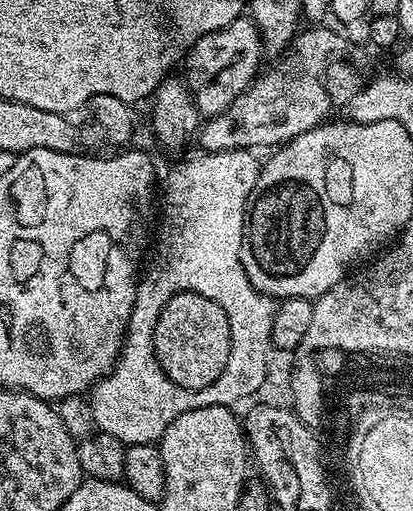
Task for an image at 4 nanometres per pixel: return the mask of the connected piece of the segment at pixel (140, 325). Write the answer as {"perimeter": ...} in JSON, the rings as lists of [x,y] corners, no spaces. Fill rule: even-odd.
{"perimeter":[[[224,150],[218,154],[202,153],[201,158],[193,158],[190,162],[185,162],[182,166],[177,166],[165,178],[165,211],[161,214],[161,239],[157,242],[157,255],[153,258],[153,263],[149,266],[149,271],[144,271],[143,277],[137,284],[137,296],[133,311],[129,317],[129,328],[125,332],[125,345],[121,347],[121,357],[117,359],[117,365],[113,367],[113,373],[102,378],[96,386],[93,387],[91,393],[88,395],[91,408],[95,412],[95,422],[97,430],[103,434],[110,434],[115,436],[115,440],[124,442],[126,446],[134,446],[135,444],[147,444],[152,442],[154,444],[160,443],[163,432],[167,432],[167,428],[171,424],[171,420],[175,420],[183,412],[191,412],[195,408],[203,408],[204,406],[225,406],[225,392],[229,392],[229,388],[225,388],[225,376],[219,380],[214,380],[208,383],[208,387],[202,389],[188,389],[183,388],[180,384],[175,384],[170,376],[167,376],[163,368],[160,366],[158,353],[155,352],[155,336],[165,338],[162,334],[155,334],[155,324],[159,324],[163,316],[163,308],[167,308],[167,304],[171,301],[171,296],[179,296],[179,292],[191,292],[196,295],[208,295],[209,298],[215,300],[220,308],[223,308],[224,315],[227,316],[228,323],[231,324],[230,335],[232,341],[230,342],[231,352],[231,373],[227,376],[235,376],[237,380],[245,380],[241,382],[243,388],[258,388],[262,384],[265,373],[267,372],[268,354],[271,349],[273,337],[271,336],[271,328],[273,327],[273,314],[275,311],[274,299],[264,295],[260,290],[256,290],[251,284],[251,280],[247,276],[247,272],[243,268],[243,260],[241,259],[241,245],[243,244],[243,232],[245,231],[245,212],[249,204],[249,197],[257,183],[257,177],[261,175],[262,163],[257,162],[258,155],[251,150]]]}

